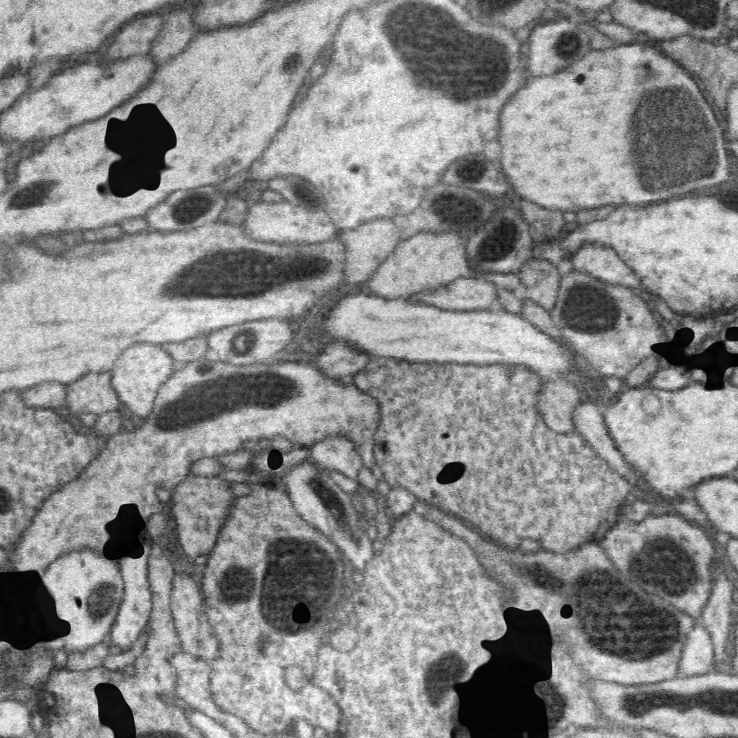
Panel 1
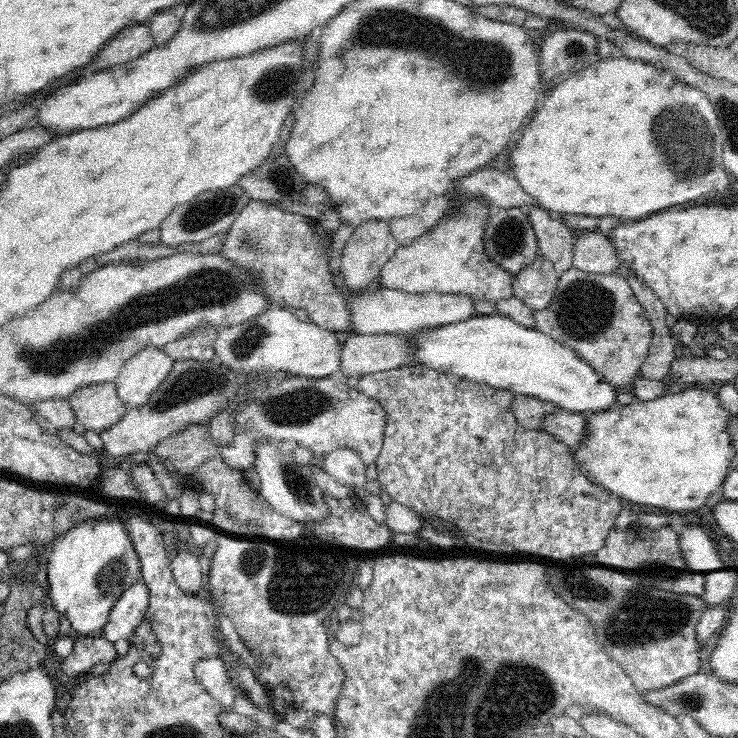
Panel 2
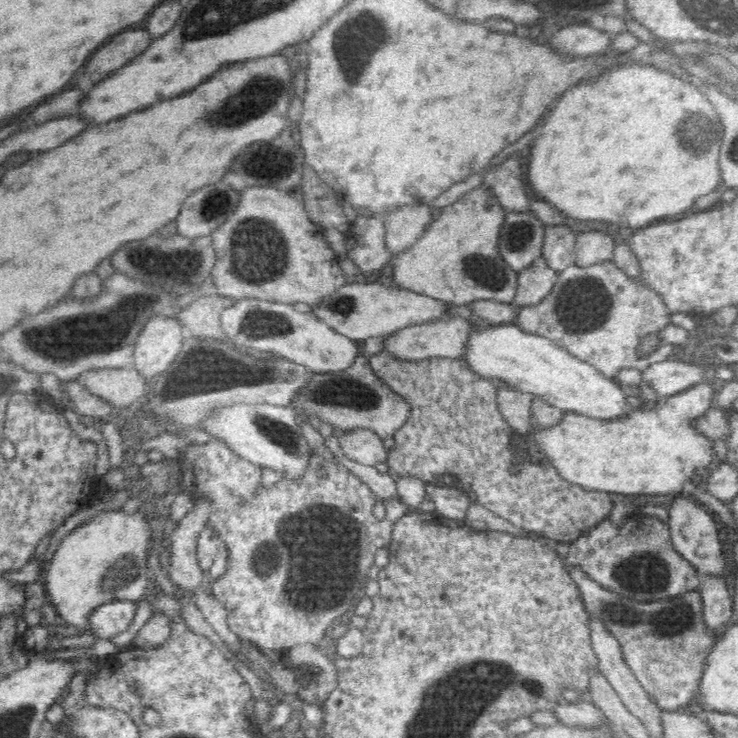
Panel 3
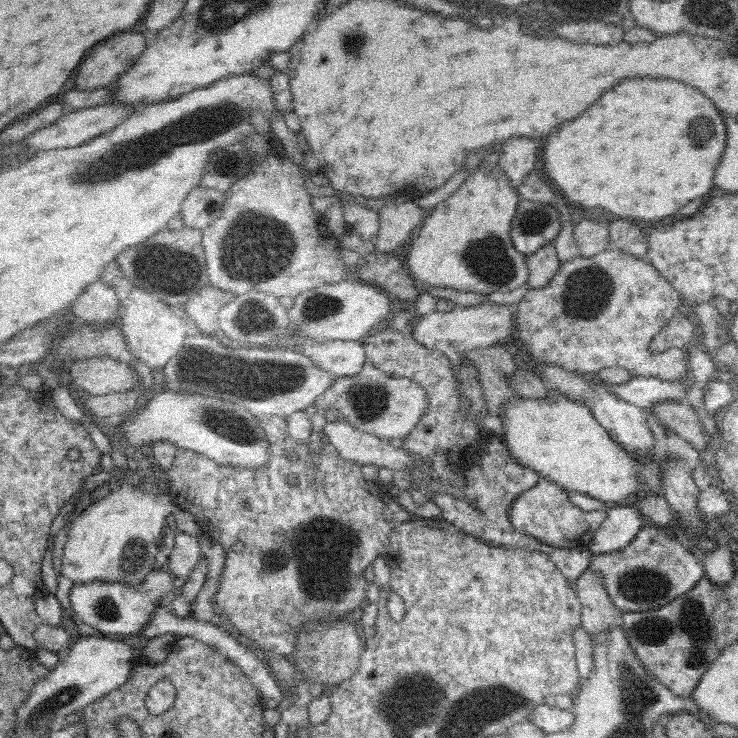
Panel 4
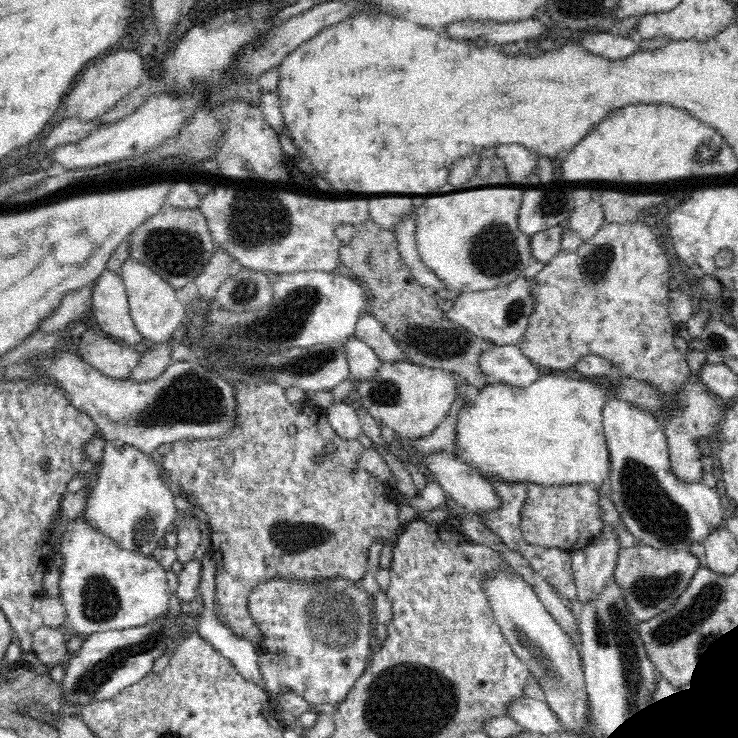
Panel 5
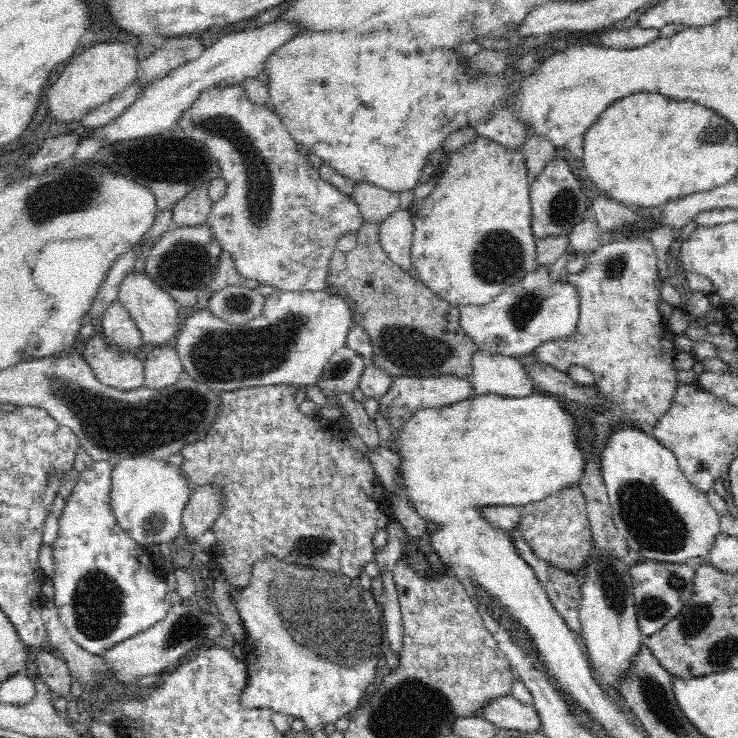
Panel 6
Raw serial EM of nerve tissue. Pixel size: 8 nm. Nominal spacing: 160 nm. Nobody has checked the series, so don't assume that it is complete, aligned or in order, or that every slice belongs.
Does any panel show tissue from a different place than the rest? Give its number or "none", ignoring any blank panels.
none

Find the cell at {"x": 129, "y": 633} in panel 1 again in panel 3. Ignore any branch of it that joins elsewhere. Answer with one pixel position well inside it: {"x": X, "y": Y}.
{"x": 111, "y": 619}

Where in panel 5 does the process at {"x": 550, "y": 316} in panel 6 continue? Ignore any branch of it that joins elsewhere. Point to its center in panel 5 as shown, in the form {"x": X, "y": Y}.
{"x": 502, "y": 316}

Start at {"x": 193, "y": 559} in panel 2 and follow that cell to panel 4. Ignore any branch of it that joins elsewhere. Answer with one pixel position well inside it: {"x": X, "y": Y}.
{"x": 188, "y": 552}

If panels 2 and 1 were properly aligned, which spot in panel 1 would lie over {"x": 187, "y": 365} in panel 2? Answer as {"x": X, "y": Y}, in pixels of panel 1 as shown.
{"x": 189, "y": 354}

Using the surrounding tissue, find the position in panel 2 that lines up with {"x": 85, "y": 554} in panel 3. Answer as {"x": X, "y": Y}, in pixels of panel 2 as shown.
{"x": 91, "y": 536}

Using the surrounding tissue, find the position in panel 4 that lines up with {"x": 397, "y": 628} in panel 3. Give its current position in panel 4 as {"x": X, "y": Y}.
{"x": 395, "y": 640}

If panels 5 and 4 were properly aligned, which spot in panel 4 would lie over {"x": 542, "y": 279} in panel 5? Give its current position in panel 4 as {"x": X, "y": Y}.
{"x": 542, "y": 290}

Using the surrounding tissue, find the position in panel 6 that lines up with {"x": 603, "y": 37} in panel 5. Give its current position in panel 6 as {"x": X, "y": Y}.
{"x": 603, "y": 26}

